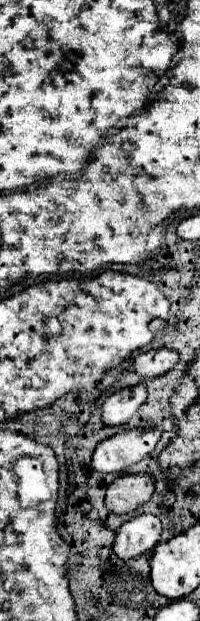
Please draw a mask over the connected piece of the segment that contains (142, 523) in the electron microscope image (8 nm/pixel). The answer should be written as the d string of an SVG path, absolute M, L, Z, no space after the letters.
M139 515L131 521L125 521L117 531L113 551L123 561L139 559L141 555L153 551L159 543L161 521L155 515Z

